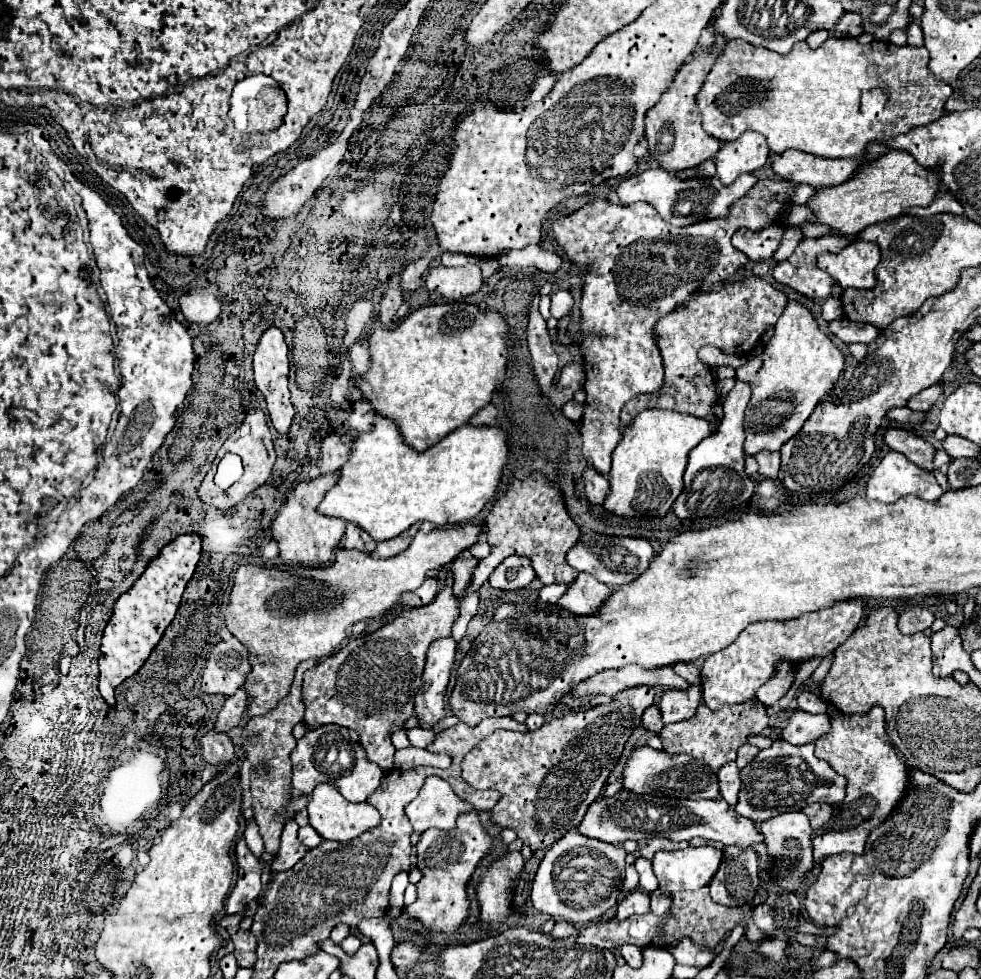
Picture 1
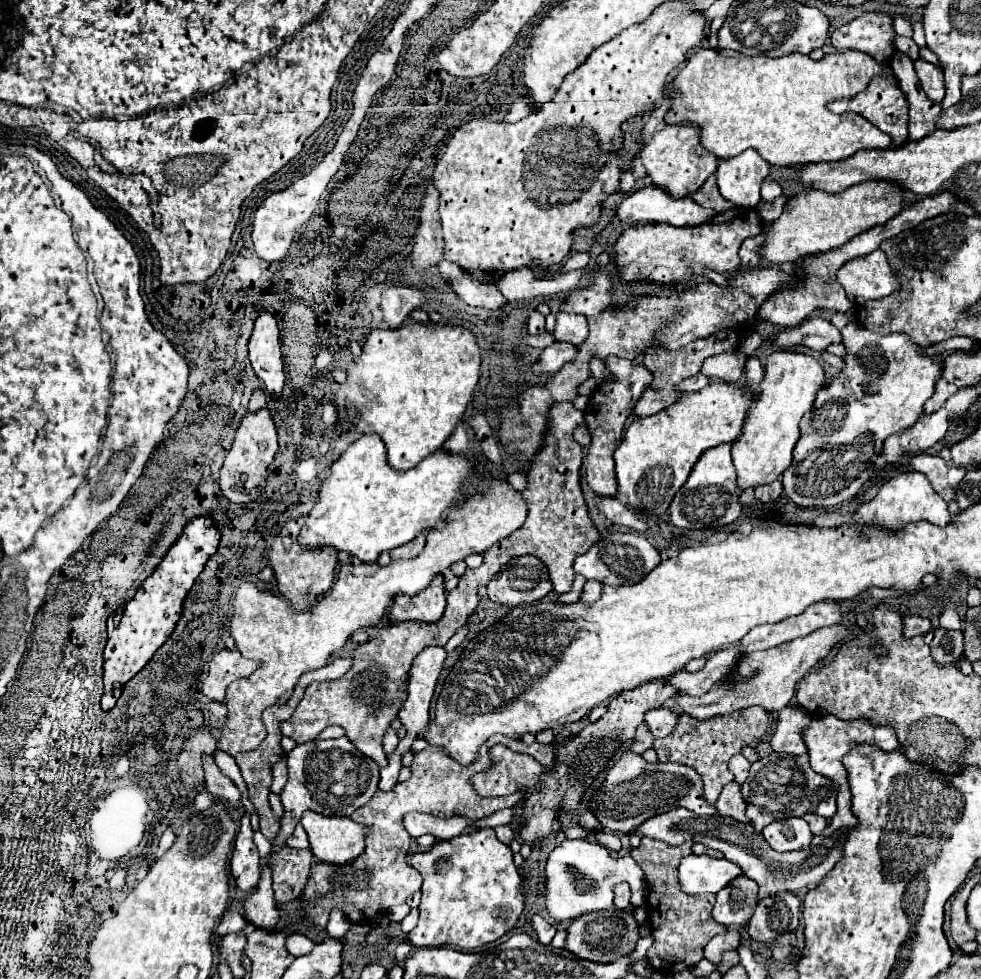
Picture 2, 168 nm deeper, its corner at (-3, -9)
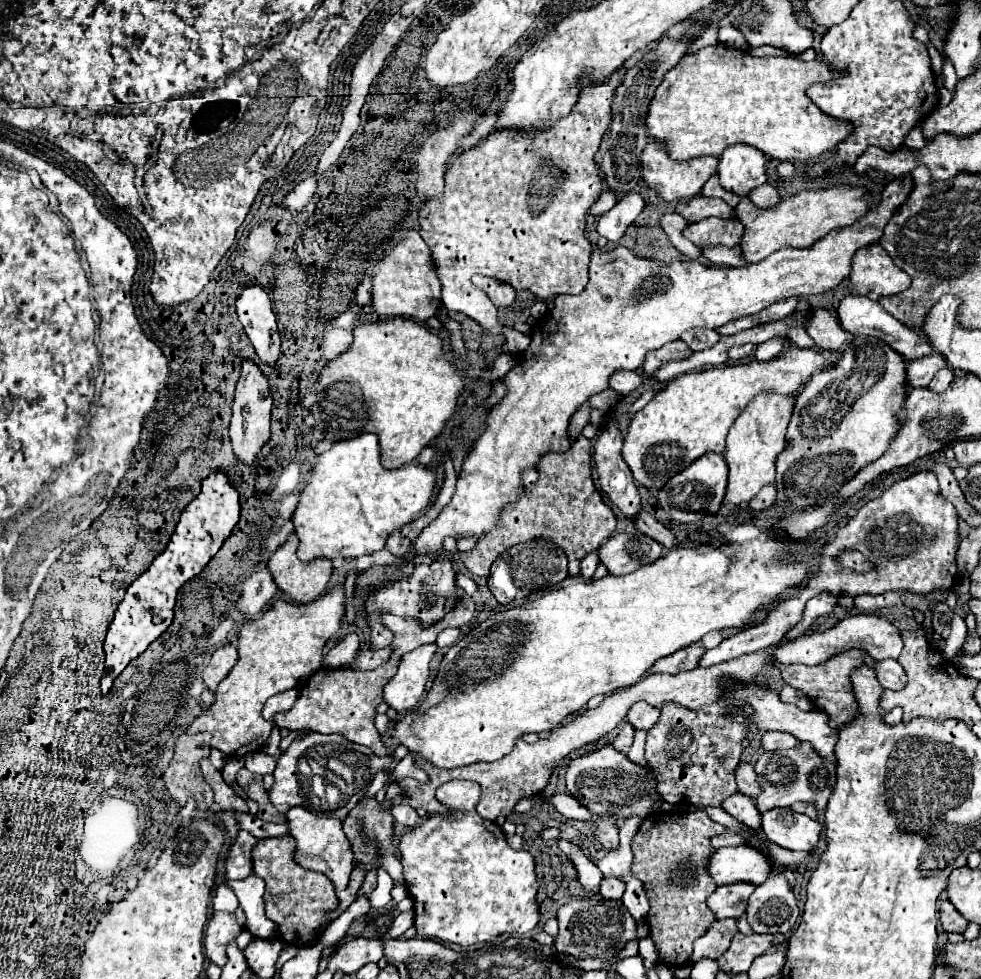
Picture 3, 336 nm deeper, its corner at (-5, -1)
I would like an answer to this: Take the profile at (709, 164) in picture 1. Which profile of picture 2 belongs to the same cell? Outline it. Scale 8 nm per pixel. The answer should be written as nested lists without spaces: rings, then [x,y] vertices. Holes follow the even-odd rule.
[[[714,175],[708,177],[708,179],[704,181],[704,185],[702,185],[696,193],[692,193],[690,197],[692,197],[694,201],[698,201],[700,205],[706,205],[706,207],[710,207],[710,209],[714,209],[714,211],[718,211],[718,213],[734,207],[730,201],[726,201],[726,199],[718,193],[716,177],[714,177]]]

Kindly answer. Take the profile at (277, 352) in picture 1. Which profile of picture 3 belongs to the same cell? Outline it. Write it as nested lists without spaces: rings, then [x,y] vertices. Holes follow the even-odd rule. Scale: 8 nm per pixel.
[[[260,285],[246,287],[236,299],[236,315],[258,357],[274,365],[280,351],[280,335],[268,293]]]

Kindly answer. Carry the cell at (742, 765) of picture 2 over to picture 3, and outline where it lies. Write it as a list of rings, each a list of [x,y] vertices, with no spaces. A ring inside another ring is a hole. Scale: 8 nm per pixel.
[[[750,763],[748,765],[738,765],[736,783],[738,783],[738,791],[744,793],[750,799],[756,799],[762,793],[762,787],[760,787],[758,777],[754,773],[754,767]]]

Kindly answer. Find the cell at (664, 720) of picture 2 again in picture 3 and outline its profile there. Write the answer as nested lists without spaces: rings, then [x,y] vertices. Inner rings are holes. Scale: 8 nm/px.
[[[636,703],[630,707],[626,721],[634,729],[650,729],[656,723],[656,717],[660,717],[660,711],[648,703]]]

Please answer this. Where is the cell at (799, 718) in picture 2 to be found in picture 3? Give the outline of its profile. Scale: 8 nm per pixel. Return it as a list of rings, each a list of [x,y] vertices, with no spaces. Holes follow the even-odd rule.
[[[768,731],[762,735],[762,749],[764,751],[778,751],[778,749],[788,749],[796,747],[798,739],[792,737],[790,733],[778,733],[778,731]]]

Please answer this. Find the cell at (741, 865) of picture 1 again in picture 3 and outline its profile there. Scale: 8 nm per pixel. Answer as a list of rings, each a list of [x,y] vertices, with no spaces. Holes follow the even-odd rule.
[[[732,883],[732,885],[720,885],[708,899],[706,905],[714,913],[716,919],[726,917],[740,917],[748,905],[748,897],[754,893],[752,885],[744,883]]]

